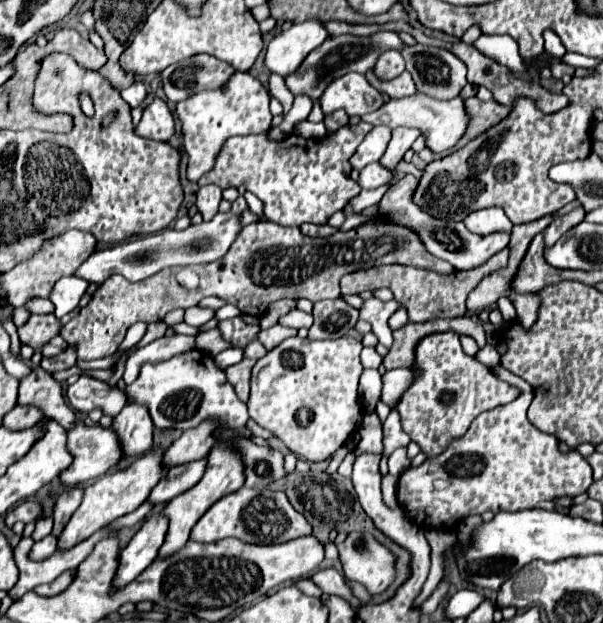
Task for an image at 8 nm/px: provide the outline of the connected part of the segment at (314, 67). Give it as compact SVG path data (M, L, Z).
M346 34L346 36L330 36L330 38L326 38L326 42L322 42L322 46L318 46L316 50L312 50L304 58L302 66L294 74L284 78L284 84L294 96L306 94L312 100L318 100L324 94L326 86L330 82L334 82L336 78L340 78L340 76L344 76L348 72L364 74L366 64L370 64L370 54L374 54L374 34L368 36L368 38L358 38L358 36L350 36L350 34Z

